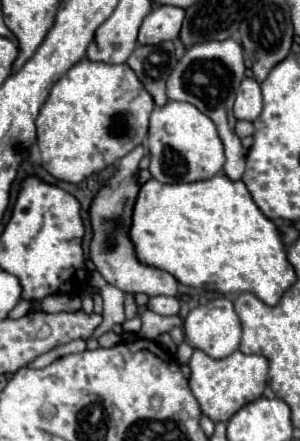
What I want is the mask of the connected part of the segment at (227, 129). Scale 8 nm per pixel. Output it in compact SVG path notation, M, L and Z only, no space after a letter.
M233 39L225 41L207 41L193 45L185 51L183 59L175 65L167 79L167 97L171 101L187 101L193 103L201 113L209 115L213 119L219 139L225 147L225 167L223 175L229 175L229 179L237 181L245 173L245 157L247 151L241 145L241 139L235 135L235 115L233 115L233 101L237 95L237 87L241 85L241 79L245 77L245 63L243 63L243 49Z

